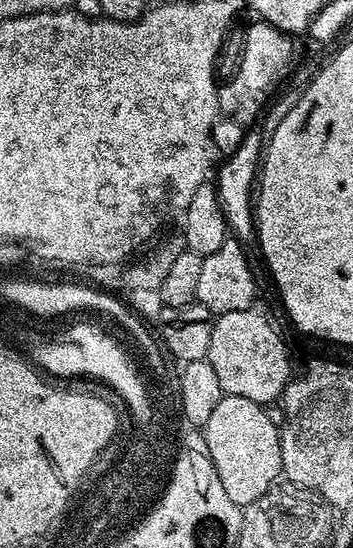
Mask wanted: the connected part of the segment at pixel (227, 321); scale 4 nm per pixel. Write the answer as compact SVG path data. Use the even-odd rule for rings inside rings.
M258 307L223 313L215 320L206 360L212 363L212 371L216 371L220 379L223 394L252 399L252 403L263 407L275 404L281 398L292 376L290 353L273 323Z

